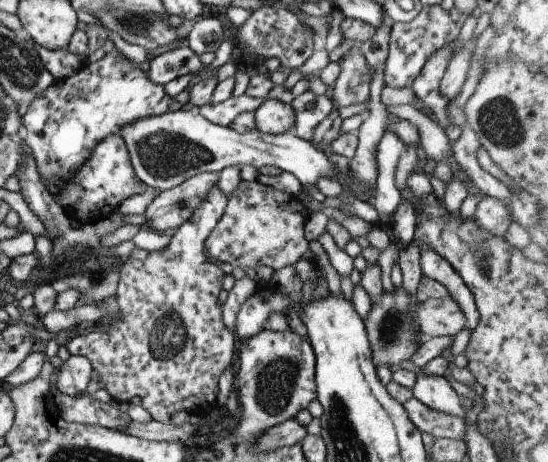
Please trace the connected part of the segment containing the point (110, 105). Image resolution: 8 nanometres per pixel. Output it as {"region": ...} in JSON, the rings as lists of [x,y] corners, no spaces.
{"region":[[[114,47],[100,60],[88,62],[76,75],[55,81],[34,97],[23,116],[23,141],[34,156],[42,183],[54,196],[102,139],[119,135],[128,123],[181,107],[166,93],[164,85],[148,79],[144,66],[130,61]]]}

